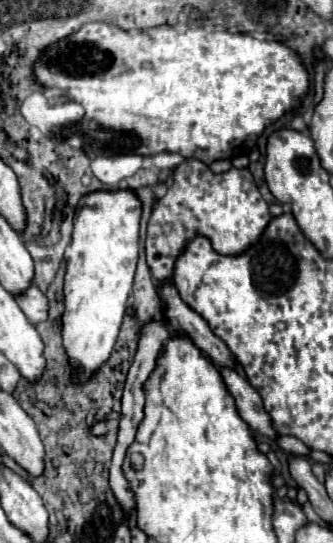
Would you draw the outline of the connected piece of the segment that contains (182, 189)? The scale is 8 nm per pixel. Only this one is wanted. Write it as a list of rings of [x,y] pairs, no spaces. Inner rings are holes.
[[[187,159],[175,169],[167,195],[153,207],[147,225],[147,265],[159,285],[173,281],[175,261],[195,235],[207,237],[219,255],[239,255],[239,251],[247,251],[259,239],[269,221],[269,205],[261,197],[249,169],[233,167],[217,175],[205,163]],[[165,223],[171,223],[171,233],[163,233]]]

